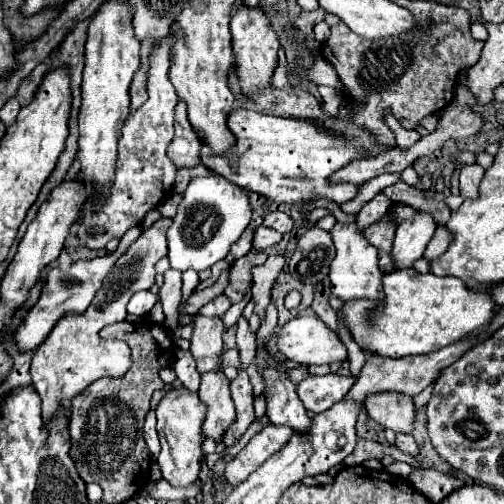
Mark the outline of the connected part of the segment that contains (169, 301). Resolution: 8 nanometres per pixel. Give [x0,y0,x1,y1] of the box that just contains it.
[159,270,181,330]

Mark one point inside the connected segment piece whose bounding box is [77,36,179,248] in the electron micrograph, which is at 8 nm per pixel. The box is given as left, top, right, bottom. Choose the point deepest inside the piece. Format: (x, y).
(144, 177)

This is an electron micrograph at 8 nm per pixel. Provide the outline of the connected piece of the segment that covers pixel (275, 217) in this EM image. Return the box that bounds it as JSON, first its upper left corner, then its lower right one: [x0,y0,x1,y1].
[263,210,293,234]

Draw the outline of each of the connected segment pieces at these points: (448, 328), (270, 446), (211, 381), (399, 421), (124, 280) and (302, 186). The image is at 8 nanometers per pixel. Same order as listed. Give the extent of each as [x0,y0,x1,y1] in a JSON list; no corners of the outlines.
[[343,268,497,358],[225,424,293,486],[199,372,235,444],[365,392,415,434],[31,218,171,426],[201,108,369,204]]

